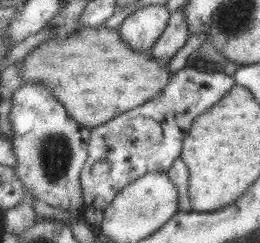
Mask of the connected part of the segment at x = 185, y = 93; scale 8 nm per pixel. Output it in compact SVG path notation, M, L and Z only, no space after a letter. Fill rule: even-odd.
M188 65L167 80L163 90L148 98L142 105L137 105L127 112L111 118L107 122L90 129L86 163L79 173L81 200L84 207L103 210L112 198L126 185L145 173L167 172L172 162L180 156L183 138L187 136L193 119L214 105L222 94L235 86L234 76L224 72L198 72L193 65ZM137 118L149 118L159 122L161 142L143 142L143 136L131 132L131 124ZM135 142L135 144L131 144ZM97 160L105 160L110 166L105 176L92 177L89 169Z

